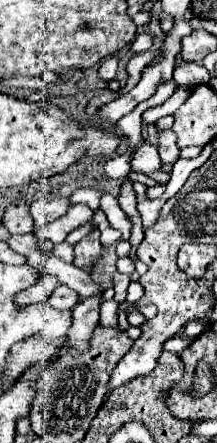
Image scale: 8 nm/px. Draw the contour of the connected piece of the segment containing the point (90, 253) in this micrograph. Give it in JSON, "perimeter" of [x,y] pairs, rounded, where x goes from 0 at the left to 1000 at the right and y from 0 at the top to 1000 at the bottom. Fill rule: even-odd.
{"perimeter":[[[433,512],[378,544],[341,553],[341,598],[369,607],[415,607],[461,576],[461,517]]]}

